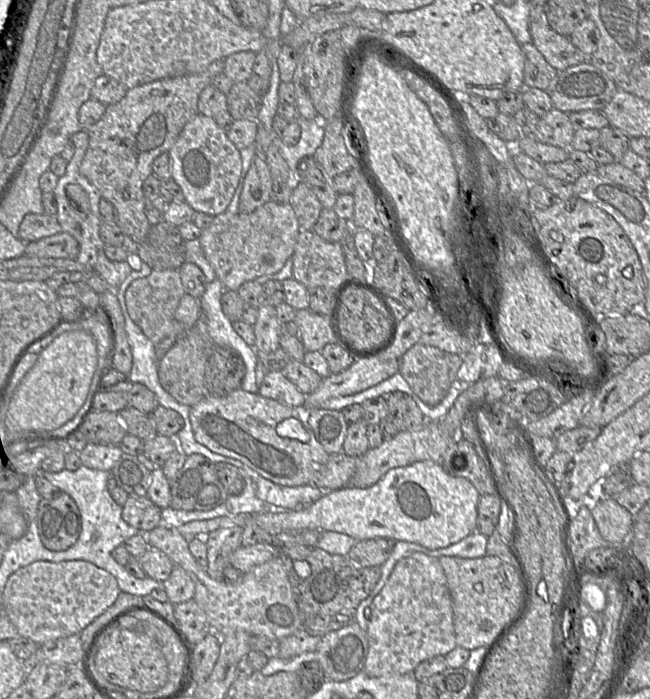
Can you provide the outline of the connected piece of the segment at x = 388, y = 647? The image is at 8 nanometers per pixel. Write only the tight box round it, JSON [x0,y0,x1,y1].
[364,552,457,677]

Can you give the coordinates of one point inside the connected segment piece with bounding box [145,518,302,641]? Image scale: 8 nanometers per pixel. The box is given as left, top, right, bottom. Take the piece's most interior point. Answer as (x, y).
(261, 602)

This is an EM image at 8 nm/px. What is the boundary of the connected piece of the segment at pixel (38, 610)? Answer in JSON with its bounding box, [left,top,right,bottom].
[1,560,120,645]

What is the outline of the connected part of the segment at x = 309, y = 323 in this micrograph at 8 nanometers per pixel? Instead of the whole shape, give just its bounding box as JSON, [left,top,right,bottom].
[294,307,334,351]

